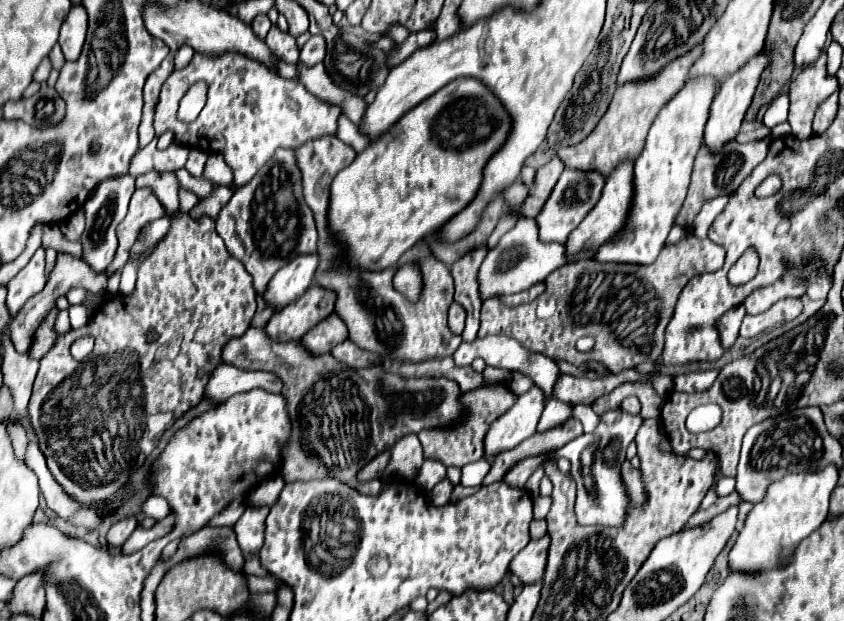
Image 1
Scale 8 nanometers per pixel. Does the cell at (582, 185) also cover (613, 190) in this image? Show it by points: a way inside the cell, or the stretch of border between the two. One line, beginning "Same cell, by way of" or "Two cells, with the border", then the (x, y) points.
Two cells, with the border (565, 244), (570, 233), (580, 225), (588, 216), (588, 213), (598, 204), (605, 185), (605, 178)

